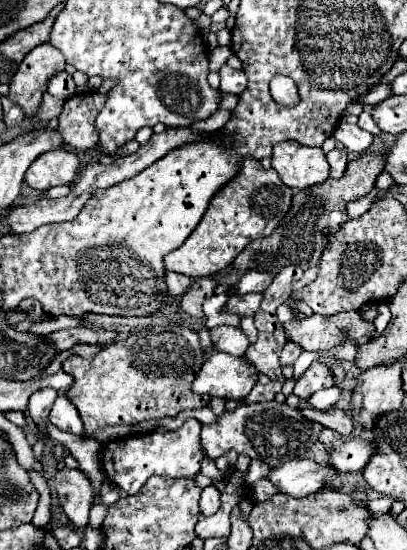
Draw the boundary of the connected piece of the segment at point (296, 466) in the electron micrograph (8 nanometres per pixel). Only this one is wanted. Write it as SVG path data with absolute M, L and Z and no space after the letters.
M288 460L272 468L266 478L282 492L292 498L304 498L312 492L318 492L322 486L330 484L334 478L332 468L322 468L312 460Z

